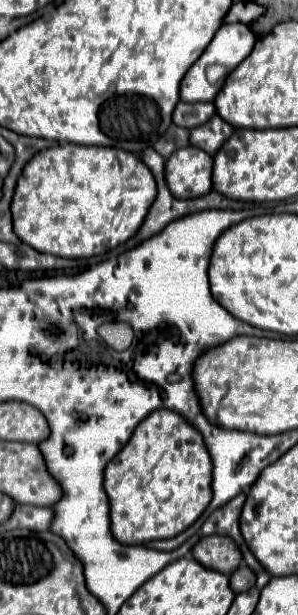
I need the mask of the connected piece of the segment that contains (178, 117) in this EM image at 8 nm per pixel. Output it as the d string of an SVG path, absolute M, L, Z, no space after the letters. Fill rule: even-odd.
M180 101L172 113L172 121L178 127L198 127L206 123L214 115L214 105L212 103L184 103Z

